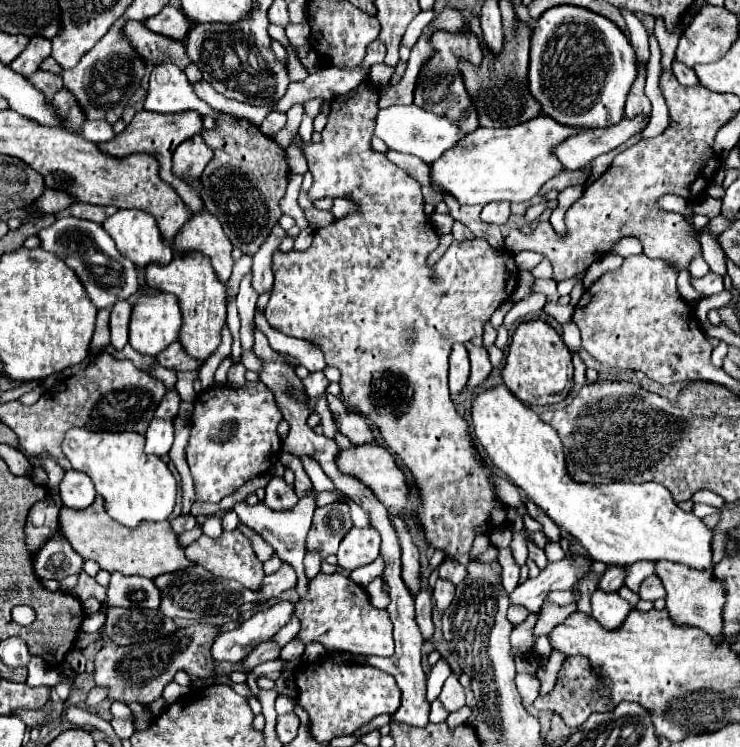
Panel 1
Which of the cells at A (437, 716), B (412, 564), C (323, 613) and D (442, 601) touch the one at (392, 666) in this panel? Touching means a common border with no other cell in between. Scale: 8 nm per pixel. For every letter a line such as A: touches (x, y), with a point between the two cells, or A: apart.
A: touches (429, 711)
B: touches (401, 556)
C: touches (393, 640)
D: apart

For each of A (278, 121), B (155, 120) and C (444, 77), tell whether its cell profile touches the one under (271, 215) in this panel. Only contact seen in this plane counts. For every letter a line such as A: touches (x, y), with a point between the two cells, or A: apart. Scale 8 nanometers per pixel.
A: touches (264, 133)
B: touches (201, 199)
C: apart

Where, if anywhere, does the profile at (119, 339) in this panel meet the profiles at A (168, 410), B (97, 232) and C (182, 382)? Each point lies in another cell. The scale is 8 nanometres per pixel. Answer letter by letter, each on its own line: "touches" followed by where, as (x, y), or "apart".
A: apart
B: touches (122, 300)
C: apart

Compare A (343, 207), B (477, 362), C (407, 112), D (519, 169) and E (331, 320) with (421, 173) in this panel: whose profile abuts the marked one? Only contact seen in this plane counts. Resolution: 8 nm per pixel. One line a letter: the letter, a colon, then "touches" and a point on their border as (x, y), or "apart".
A: apart
B: apart
C: touches (410, 155)
D: touches (429, 175)
E: touches (403, 169)

